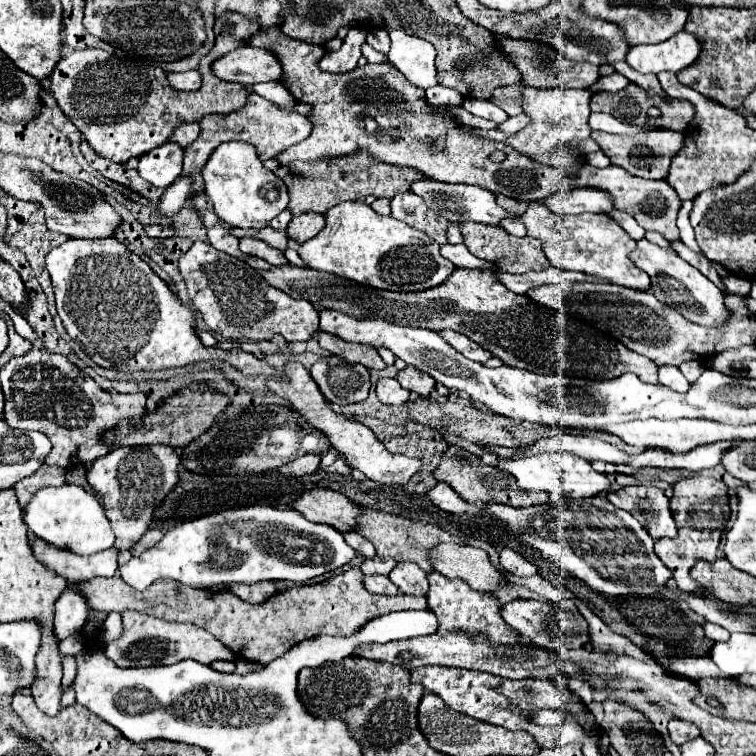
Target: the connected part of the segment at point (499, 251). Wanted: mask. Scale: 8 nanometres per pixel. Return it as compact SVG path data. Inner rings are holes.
M479 222L461 224L461 234L463 234L465 246L469 248L471 254L493 262L503 272L523 274L523 272L529 272L529 270L545 270L545 268L551 266L549 258L545 256L537 238L531 238L531 236L519 238L519 236L509 234L503 226L489 226L489 224L479 224Z

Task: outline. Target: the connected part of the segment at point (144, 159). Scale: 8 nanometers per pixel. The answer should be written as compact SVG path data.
M165 142L139 158L139 174L157 188L167 188L179 174L185 150L179 144Z

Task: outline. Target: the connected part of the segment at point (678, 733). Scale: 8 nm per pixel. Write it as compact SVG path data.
M671 720L669 722L669 738L671 738L673 744L681 746L681 744L685 744L685 742L697 738L697 736L699 736L697 726L693 726L689 722L681 722L681 720Z

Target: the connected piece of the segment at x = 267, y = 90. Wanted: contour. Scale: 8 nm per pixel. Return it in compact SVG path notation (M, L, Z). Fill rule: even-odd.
M265 82L265 84L253 84L253 92L267 98L269 102L277 104L279 108L293 108L295 100L291 92L281 82Z

